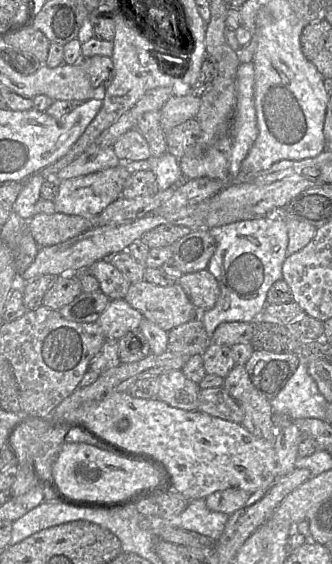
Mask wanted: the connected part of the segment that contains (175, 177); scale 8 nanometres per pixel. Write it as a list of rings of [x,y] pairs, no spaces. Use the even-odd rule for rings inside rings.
[[[169,152],[158,158],[151,156],[148,160],[123,163],[130,174],[151,169],[156,175],[160,191],[177,186],[186,180],[180,169],[179,159]]]

